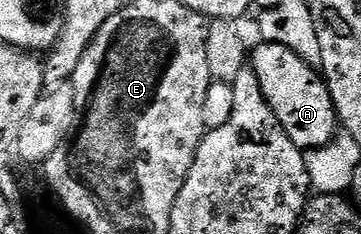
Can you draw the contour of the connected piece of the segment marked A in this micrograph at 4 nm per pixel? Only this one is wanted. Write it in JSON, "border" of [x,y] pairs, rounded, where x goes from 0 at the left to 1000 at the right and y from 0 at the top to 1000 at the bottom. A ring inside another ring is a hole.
{"border":[[[729,171],[715,192],[695,214],[693,286],[704,321],[715,321],[715,359],[726,368],[726,406],[737,406],[737,440],[748,440],[748,474],[759,474],[781,560],[803,577],[803,611],[837,645],[903,628],[903,611],[931,590],[936,513],[895,325],[803,201]]]}

